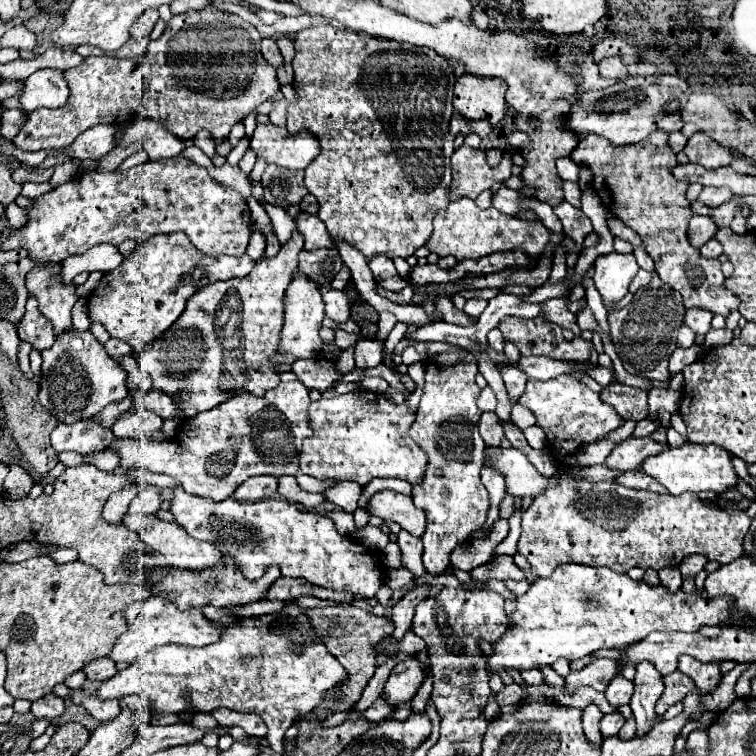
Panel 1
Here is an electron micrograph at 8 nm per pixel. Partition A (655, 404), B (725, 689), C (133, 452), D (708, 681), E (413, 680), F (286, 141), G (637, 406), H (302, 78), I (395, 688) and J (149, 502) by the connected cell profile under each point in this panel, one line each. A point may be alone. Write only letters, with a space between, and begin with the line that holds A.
A
B
C
D
E I
F
G
H
J

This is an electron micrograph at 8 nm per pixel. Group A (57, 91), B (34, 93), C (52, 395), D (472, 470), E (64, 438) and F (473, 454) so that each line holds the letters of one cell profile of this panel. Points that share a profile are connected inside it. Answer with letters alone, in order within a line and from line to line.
A B
C
D F
E

